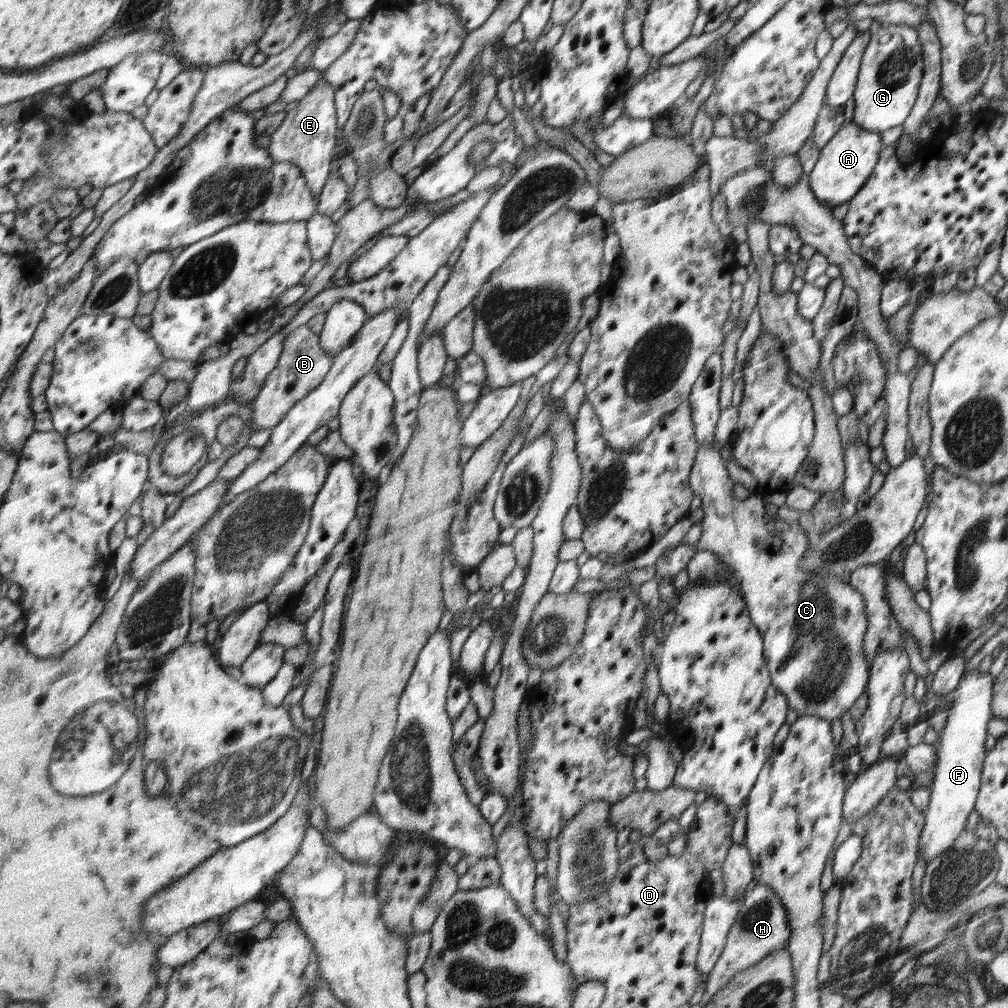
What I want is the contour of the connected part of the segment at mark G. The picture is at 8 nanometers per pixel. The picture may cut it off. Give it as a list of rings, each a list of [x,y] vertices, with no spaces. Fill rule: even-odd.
[[[905,24],[880,27],[870,37],[861,58],[852,96],[855,100],[854,123],[865,130],[880,133],[904,126],[918,100],[925,76],[926,63],[919,30]]]

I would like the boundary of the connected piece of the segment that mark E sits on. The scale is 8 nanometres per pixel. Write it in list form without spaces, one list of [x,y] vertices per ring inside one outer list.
[[[324,71],[310,89],[310,92],[300,99],[298,106],[288,110],[286,118],[276,132],[267,138],[266,148],[275,162],[291,161],[306,174],[307,185],[319,197],[322,187],[328,180],[330,163],[332,163],[335,141],[340,128],[337,124],[337,114],[334,102],[334,87],[328,84]]]

